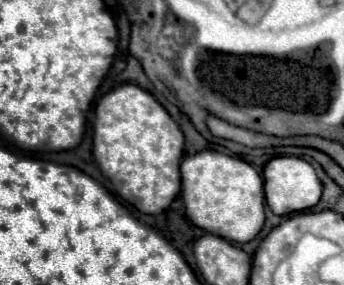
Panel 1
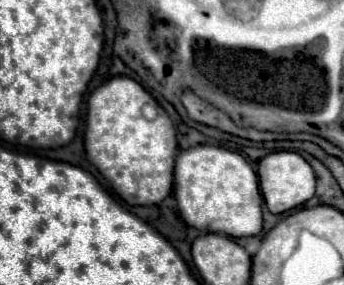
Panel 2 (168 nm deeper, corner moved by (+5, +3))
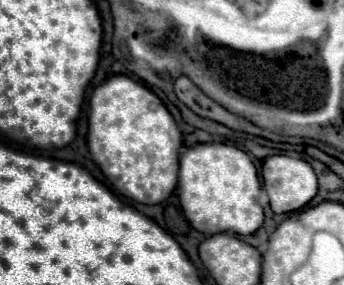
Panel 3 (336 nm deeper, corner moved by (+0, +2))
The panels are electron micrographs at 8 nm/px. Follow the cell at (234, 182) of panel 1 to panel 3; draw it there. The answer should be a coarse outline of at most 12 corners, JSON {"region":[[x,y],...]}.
{"region":[[198,143],[177,192],[200,233],[256,233],[262,189],[250,157]]}

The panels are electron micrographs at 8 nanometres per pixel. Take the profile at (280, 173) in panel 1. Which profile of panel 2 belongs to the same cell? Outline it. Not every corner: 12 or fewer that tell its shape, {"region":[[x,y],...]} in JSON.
{"region":[[271,152],[257,168],[271,214],[315,194],[315,172],[295,152]]}

